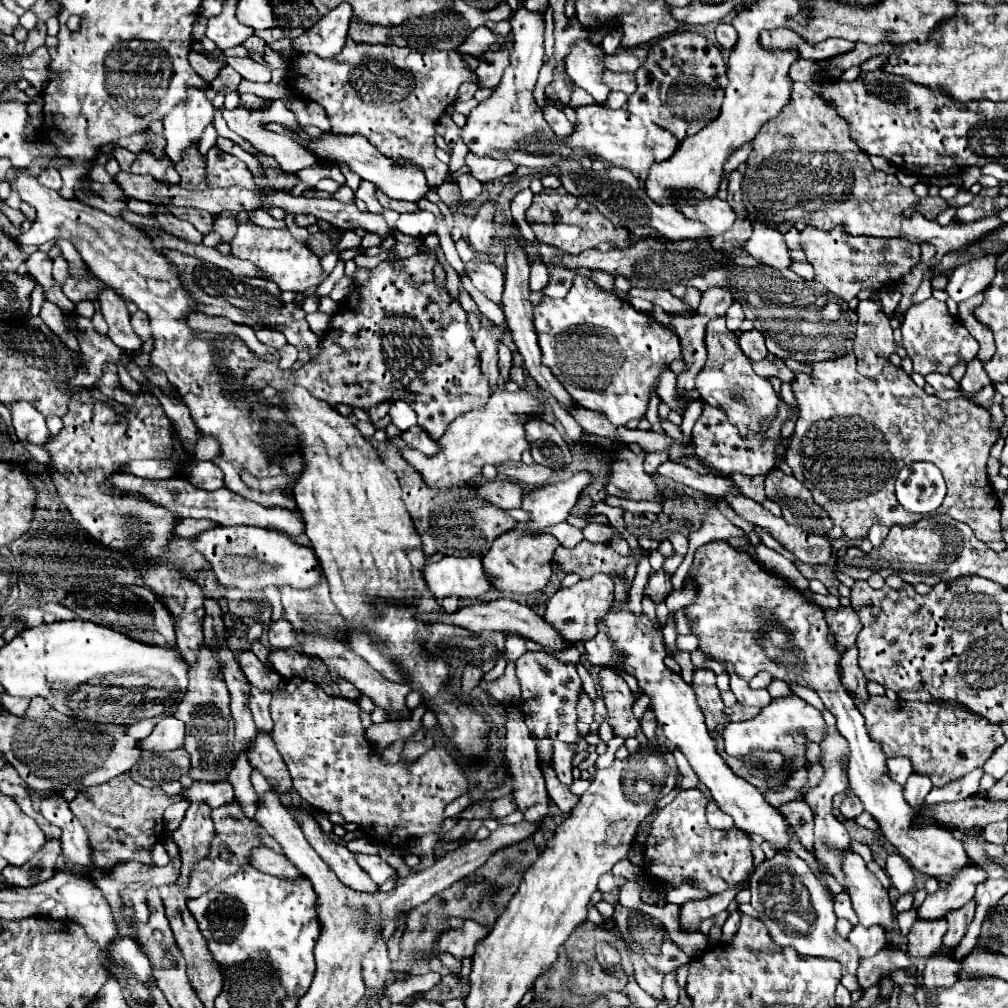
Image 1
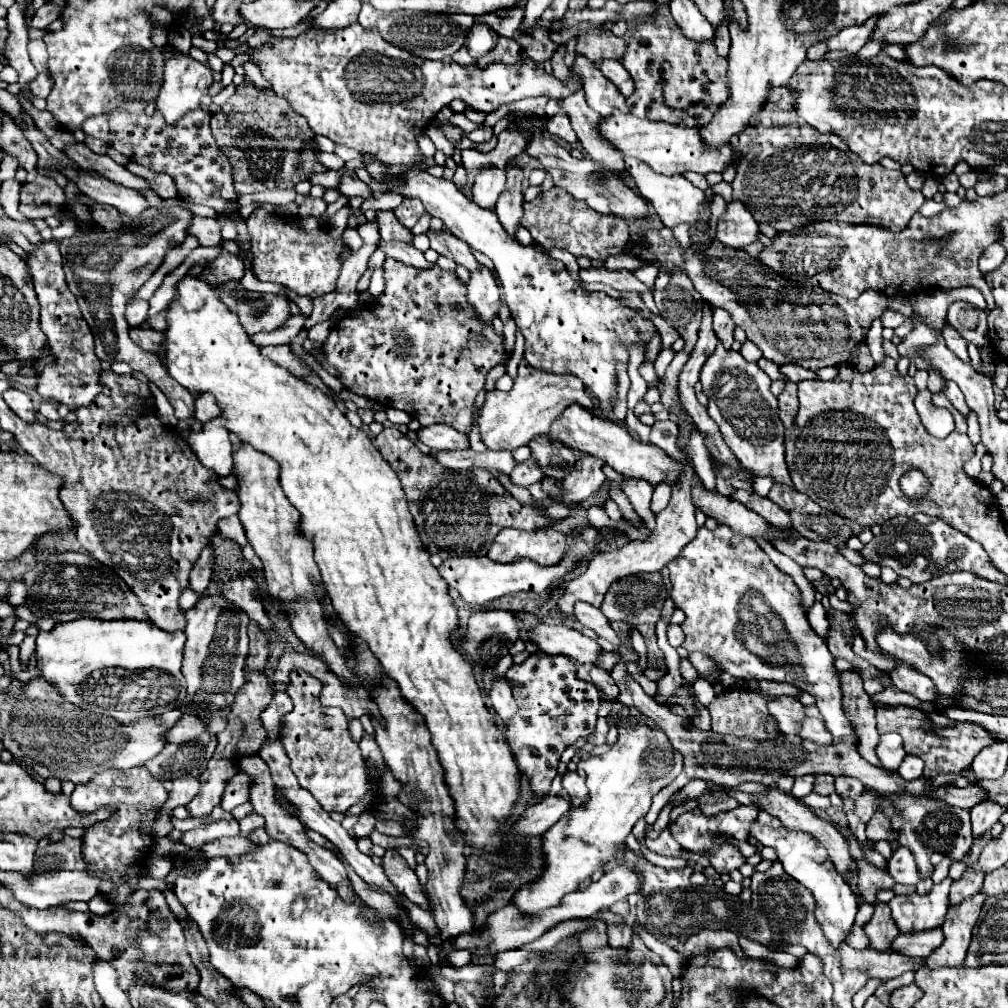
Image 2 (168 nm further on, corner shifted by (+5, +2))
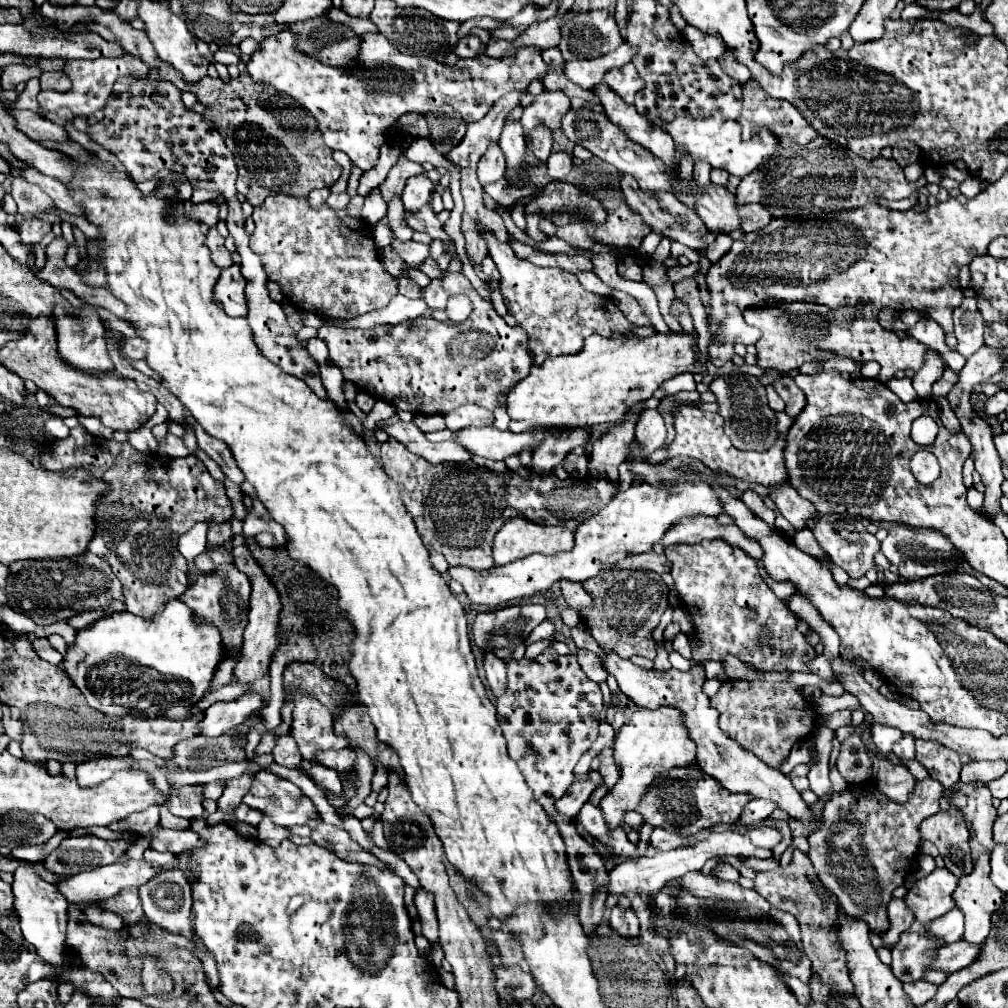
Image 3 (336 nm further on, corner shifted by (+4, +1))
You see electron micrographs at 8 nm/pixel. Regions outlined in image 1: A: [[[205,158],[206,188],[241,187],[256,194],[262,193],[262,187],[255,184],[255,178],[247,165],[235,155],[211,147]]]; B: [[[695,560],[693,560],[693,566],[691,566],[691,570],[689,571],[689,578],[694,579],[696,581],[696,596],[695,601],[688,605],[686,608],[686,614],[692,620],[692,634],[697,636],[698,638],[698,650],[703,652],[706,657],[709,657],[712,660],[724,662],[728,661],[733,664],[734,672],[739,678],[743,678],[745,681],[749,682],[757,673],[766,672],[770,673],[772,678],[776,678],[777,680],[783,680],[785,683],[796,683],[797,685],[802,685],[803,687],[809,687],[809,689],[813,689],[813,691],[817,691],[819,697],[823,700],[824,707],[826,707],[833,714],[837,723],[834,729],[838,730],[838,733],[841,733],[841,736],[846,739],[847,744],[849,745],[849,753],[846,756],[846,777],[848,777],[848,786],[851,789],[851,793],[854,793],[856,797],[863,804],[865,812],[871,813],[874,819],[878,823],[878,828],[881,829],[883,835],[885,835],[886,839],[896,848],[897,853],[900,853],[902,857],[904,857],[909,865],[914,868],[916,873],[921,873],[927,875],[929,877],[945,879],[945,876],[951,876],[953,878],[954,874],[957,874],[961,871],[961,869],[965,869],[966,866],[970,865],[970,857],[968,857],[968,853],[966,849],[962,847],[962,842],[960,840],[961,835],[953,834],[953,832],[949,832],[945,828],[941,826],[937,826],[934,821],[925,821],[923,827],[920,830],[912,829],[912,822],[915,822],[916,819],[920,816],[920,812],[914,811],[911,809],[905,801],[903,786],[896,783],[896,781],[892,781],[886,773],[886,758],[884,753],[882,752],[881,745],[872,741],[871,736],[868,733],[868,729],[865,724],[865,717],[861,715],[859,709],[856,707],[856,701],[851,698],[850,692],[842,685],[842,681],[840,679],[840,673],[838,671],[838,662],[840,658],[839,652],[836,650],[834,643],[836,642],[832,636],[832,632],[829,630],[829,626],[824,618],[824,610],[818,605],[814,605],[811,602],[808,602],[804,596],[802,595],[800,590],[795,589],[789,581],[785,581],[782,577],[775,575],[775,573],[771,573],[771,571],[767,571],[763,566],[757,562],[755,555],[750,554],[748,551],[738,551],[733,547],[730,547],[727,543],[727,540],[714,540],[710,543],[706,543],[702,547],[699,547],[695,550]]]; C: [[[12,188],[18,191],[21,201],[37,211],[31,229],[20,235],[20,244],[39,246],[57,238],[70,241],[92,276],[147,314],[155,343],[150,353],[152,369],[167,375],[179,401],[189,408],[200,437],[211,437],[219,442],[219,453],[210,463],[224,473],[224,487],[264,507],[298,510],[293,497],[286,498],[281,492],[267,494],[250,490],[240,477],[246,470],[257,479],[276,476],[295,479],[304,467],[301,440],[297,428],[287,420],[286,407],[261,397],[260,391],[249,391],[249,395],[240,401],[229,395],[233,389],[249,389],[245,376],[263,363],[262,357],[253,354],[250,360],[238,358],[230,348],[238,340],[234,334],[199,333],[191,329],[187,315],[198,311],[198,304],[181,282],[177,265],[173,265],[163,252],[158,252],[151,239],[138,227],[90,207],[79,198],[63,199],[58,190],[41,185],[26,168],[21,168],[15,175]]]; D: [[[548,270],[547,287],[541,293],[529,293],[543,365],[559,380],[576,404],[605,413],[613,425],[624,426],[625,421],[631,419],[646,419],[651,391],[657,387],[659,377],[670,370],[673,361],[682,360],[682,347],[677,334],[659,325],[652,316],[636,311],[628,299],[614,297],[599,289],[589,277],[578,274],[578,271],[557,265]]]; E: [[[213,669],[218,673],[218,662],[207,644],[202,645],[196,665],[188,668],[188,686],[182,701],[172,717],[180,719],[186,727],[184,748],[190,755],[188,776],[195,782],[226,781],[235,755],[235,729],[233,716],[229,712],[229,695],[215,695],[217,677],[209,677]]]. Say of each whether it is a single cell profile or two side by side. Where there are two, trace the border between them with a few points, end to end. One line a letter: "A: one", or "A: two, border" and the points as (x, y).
A: one
B: one
C: one
D: two, border (577, 273), (573, 277), (570, 289), (565, 296), (554, 298), (546, 295), (533, 306)
E: one

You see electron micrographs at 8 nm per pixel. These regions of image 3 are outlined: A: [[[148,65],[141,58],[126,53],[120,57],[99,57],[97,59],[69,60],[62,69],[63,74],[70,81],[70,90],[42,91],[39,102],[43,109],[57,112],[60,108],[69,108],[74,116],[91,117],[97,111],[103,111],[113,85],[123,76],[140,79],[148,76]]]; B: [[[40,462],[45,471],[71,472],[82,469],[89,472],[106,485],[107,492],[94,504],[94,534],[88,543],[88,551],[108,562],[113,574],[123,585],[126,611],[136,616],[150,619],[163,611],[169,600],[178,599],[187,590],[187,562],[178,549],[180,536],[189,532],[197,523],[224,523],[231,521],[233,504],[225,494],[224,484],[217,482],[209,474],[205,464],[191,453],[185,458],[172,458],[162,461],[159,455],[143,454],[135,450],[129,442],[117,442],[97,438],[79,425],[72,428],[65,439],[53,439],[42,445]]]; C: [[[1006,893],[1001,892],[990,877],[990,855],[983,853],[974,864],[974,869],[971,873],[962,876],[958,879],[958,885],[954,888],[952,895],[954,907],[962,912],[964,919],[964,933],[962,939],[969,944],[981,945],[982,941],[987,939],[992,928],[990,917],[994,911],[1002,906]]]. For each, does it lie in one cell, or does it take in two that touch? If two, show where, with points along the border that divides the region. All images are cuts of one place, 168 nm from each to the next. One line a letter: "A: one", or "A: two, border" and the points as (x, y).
A: one
B: one
C: one

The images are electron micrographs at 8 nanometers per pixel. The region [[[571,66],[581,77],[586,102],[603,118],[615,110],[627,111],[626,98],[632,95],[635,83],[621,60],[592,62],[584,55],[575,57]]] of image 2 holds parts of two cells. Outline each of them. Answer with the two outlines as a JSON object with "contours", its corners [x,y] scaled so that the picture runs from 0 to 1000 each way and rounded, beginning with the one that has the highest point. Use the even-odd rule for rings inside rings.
{"contours":[[[[573,55],[570,59],[566,69],[576,76],[581,101],[585,107],[598,117],[603,117],[610,109],[622,110],[621,97],[604,78],[599,77],[594,63],[579,55]]],[[[600,60],[593,63],[599,77],[604,78],[608,85],[615,89],[619,97],[625,96],[630,88],[630,82],[616,60]]]]}

